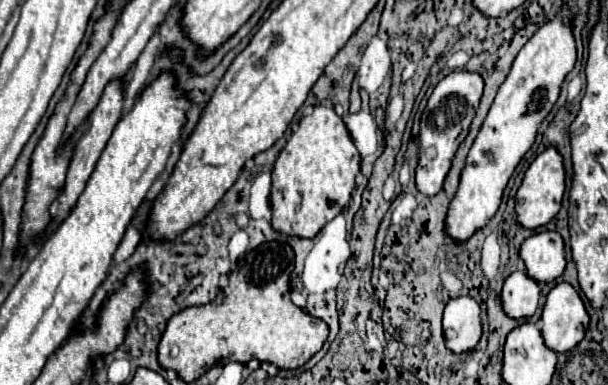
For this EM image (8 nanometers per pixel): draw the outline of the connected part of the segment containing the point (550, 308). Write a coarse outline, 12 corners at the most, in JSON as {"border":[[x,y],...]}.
{"border":[[558,283],[540,331],[554,353],[572,351],[590,317],[578,291]]}

